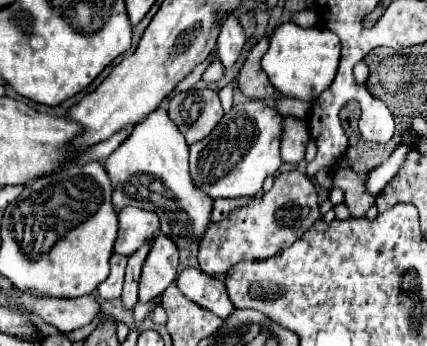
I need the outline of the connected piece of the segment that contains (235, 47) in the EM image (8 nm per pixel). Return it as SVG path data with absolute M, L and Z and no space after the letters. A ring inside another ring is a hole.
M226 16L226 20L222 22L222 28L220 28L218 44L216 44L218 60L224 64L226 70L238 62L244 44L246 44L244 28L240 26L240 22L234 16Z

